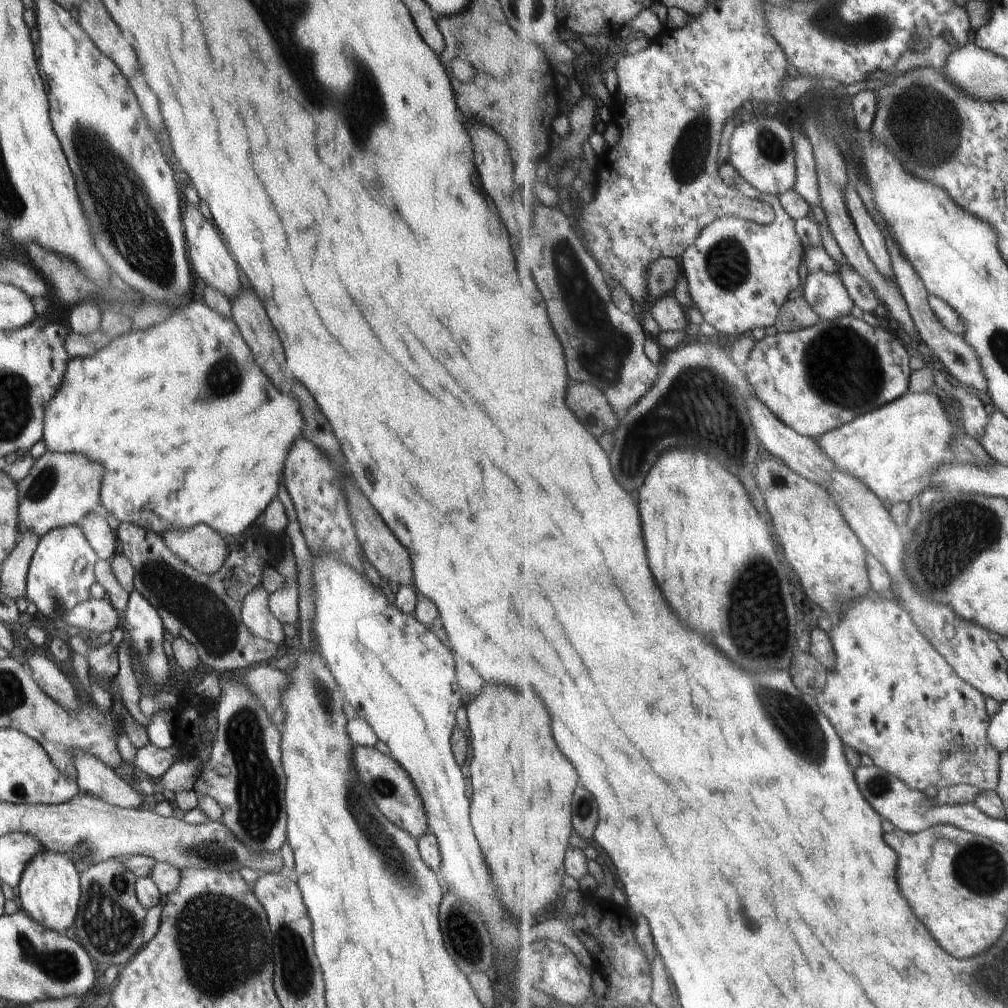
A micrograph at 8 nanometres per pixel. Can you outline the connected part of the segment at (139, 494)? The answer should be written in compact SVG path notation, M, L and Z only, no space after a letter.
M198 301L180 305L161 323L145 329L134 329L125 335L114 337L109 345L91 357L70 359L58 392L45 408L44 422L42 440L46 444L46 451L78 453L103 466L105 472L100 489L100 511L103 514L109 512L121 523L135 524L156 534L173 531L174 527L187 529L200 523L207 524L226 539L232 539L242 534L246 528L250 528L256 522L256 518L260 518L260 514L266 510L272 499L277 497L287 452L294 444L294 440L302 436L304 430L304 420L300 414L298 400L280 394L276 386L268 380L268 376L260 370L233 318L230 317L228 320L206 303Z

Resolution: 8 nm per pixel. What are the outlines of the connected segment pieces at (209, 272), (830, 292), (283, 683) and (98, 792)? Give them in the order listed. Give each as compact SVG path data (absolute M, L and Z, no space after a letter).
M186 201L182 204L181 221L190 268L193 268L194 272L197 272L208 286L221 292L231 302L240 290L240 274L238 274L236 262L228 254L218 230L214 228L212 222L208 222L198 207L194 207Z
M818 271L809 274L801 292L823 320L850 316L856 306L848 287L838 273Z
M271 665L256 666L256 668L250 668L240 682L244 683L256 695L270 720L281 728L285 719L281 694L289 684L288 672L275 669Z
M72 751L79 789L124 808L140 808L142 796L93 754Z

